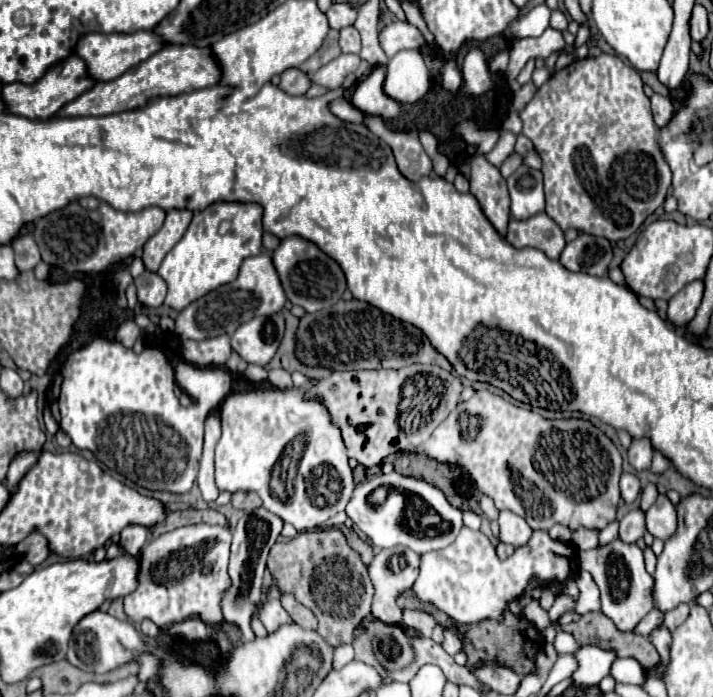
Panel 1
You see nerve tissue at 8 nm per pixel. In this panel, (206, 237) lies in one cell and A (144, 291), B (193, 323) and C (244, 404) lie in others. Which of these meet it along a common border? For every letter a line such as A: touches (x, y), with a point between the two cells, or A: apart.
A: touches (165, 285)
B: touches (222, 284)
C: apart

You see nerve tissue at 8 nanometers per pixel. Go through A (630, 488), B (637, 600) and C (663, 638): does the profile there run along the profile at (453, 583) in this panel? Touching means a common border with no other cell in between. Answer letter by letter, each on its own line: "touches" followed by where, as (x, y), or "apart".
A: apart
B: touches (577, 560)
C: apart

